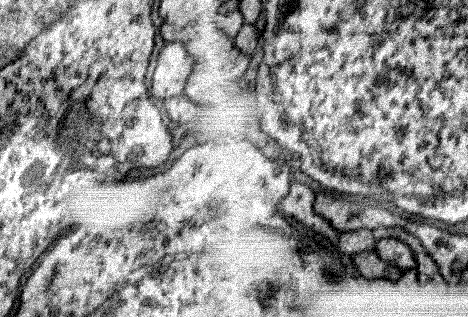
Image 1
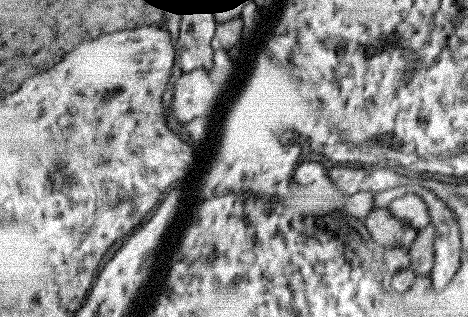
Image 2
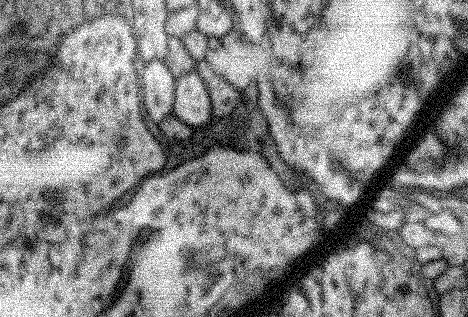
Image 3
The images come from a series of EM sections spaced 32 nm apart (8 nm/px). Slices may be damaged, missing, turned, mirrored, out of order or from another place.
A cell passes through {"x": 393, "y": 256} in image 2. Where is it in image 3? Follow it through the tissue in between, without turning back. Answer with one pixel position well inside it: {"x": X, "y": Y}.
{"x": 429, "y": 254}

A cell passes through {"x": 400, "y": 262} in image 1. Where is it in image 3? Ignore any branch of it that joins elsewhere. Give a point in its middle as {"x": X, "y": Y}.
{"x": 443, "y": 222}

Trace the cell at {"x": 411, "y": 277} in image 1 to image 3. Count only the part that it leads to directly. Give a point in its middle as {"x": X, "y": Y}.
{"x": 455, "y": 255}

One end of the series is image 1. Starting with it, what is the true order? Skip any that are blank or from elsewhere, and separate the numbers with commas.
1, 2, 3

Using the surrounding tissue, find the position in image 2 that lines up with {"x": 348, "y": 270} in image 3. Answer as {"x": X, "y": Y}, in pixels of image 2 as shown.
{"x": 319, "y": 266}

